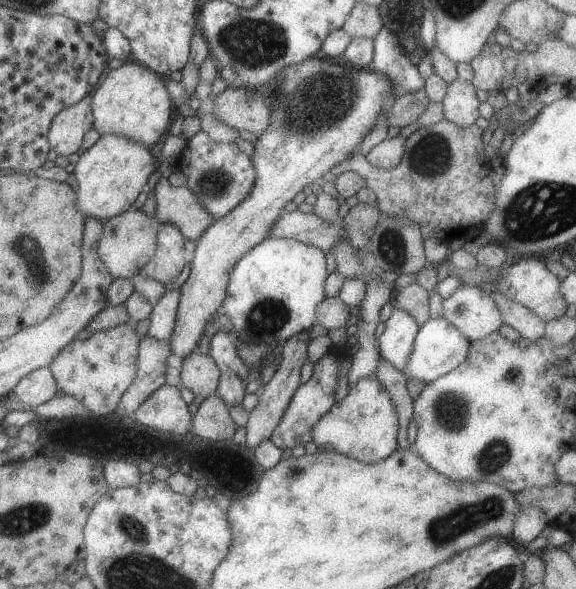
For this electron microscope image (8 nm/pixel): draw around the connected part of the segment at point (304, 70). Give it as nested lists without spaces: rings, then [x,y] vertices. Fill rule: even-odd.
[[[319,56],[308,57],[300,64],[285,68],[273,85],[267,87],[273,96],[270,126],[255,140],[251,156],[255,181],[251,193],[228,214],[215,220],[196,241],[195,251],[190,255],[189,277],[179,289],[175,312],[174,328],[167,340],[170,354],[185,359],[197,350],[197,342],[204,334],[205,325],[215,316],[225,298],[226,287],[234,265],[269,233],[273,222],[283,212],[287,202],[298,194],[304,186],[311,186],[325,172],[337,164],[344,164],[359,142],[375,124],[379,112],[387,111],[393,101],[390,83],[386,77],[372,72],[369,68],[357,69],[340,60],[325,60]]]

